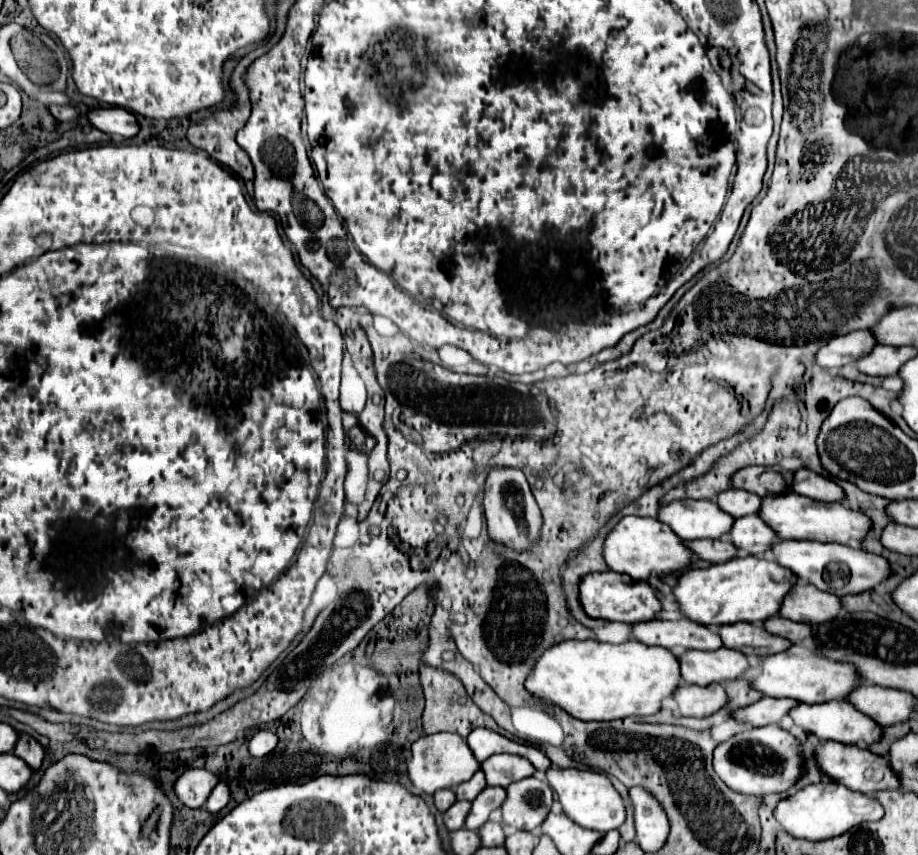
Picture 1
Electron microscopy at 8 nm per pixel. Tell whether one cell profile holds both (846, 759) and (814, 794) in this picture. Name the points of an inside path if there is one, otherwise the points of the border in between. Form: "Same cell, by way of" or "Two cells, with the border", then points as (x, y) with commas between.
Two cells, with the border (824, 776), (847, 786), (850, 790), (872, 795)

